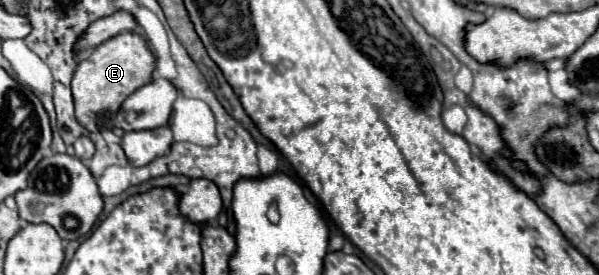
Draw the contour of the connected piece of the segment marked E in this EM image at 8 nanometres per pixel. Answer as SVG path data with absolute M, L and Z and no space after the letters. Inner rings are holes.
M126 31L120 33L106 43L98 45L86 59L78 63L78 69L72 79L74 107L76 119L88 131L106 131L112 129L112 123L128 95L138 91L140 87L154 81L156 57L152 55L146 39L140 33Z

